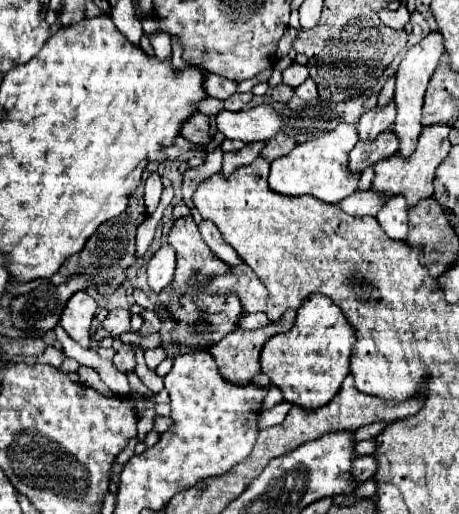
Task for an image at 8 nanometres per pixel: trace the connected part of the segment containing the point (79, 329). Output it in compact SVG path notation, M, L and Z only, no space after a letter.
M84 290L76 292L62 310L60 326L80 346L90 348L90 324L94 314L96 314L96 300L88 296Z

